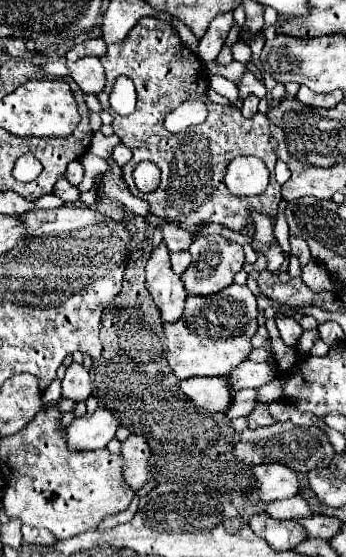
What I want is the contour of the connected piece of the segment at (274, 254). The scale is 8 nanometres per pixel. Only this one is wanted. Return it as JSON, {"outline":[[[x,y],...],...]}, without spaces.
{"outline":[[[253,243],[253,249],[255,249],[255,251],[263,251],[263,253],[265,253],[265,257],[267,257],[267,261],[269,261],[269,265],[267,265],[267,269],[269,269],[269,271],[277,271],[277,269],[283,265],[283,261],[285,261],[283,251],[281,251],[277,245],[263,247],[263,245],[259,245],[259,243]]]}

